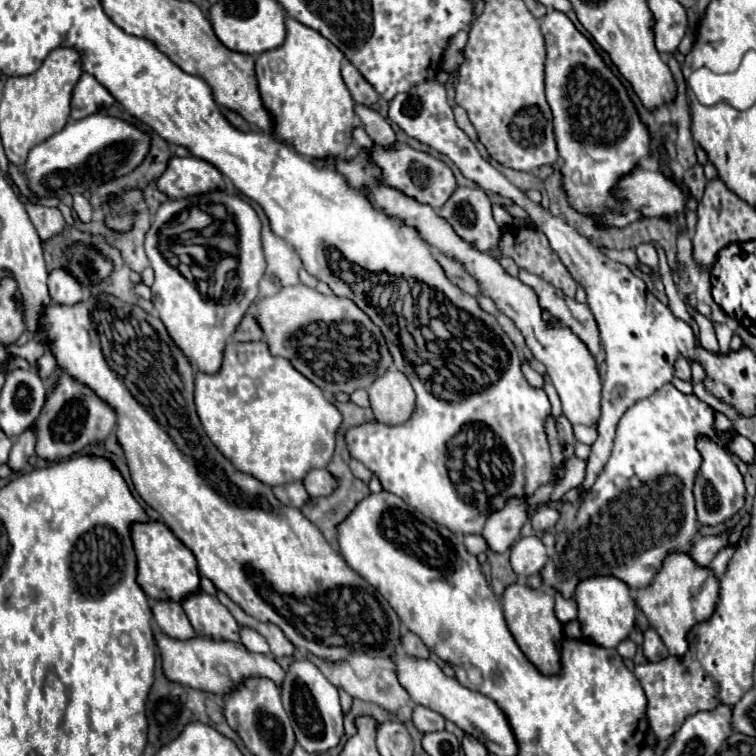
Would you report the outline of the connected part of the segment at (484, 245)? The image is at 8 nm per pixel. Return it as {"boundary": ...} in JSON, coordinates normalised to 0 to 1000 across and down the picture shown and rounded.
{"boundary":[[[606,247],[579,282],[598,298],[606,313],[632,332],[646,332],[661,316],[661,300],[651,287],[648,263],[638,250]]]}

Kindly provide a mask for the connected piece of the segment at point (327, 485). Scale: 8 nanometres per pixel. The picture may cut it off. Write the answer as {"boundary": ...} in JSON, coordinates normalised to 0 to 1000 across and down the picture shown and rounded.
{"boundary":[[[413,620],[405,631],[402,631],[402,644],[405,652],[410,657],[426,657],[426,655],[437,655],[439,647],[444,644],[444,634],[431,623],[431,620]]]}

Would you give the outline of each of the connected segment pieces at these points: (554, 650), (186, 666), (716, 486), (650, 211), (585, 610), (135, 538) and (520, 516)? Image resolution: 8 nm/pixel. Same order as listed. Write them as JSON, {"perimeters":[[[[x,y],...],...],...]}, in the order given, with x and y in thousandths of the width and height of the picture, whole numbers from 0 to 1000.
{"perimeters":[[[[677,771],[667,779],[664,787],[664,803],[667,816],[672,824],[672,832],[677,835],[685,856],[693,861],[693,866],[714,885],[720,893],[730,893],[741,885],[741,848],[743,848],[743,824],[733,813],[733,790],[722,782],[704,779],[693,771]]],[[[204,837],[206,853],[214,869],[214,888],[222,901],[238,903],[251,911],[278,914],[288,919],[304,917],[320,898],[325,896],[354,896],[365,906],[376,898],[376,885],[360,872],[360,866],[344,866],[328,861],[317,848],[275,848],[272,843],[254,843],[254,845],[230,845],[220,837]]],[[[937,581],[923,583],[923,597],[929,599],[929,618],[923,623],[921,642],[918,642],[921,679],[923,679],[926,694],[944,697],[968,687],[984,671],[987,644],[974,612],[944,583],[937,583]]],[[[849,221],[817,242],[815,258],[852,287],[894,287],[907,276],[907,258],[889,237]]],[[[778,763],[778,769],[767,769],[767,774],[762,774],[759,795],[765,798],[770,840],[794,856],[815,856],[839,832],[841,800],[833,792],[833,776],[825,774],[825,769],[815,769],[815,763]]],[[[214,689],[180,692],[175,694],[172,705],[183,747],[180,769],[198,792],[228,790],[230,795],[241,795],[243,790],[249,790],[249,784],[257,784],[265,776],[265,763],[254,729]]],[[[672,660],[669,671],[651,679],[640,694],[638,710],[643,713],[646,729],[651,731],[672,729],[696,689],[698,673],[693,660]]]]}

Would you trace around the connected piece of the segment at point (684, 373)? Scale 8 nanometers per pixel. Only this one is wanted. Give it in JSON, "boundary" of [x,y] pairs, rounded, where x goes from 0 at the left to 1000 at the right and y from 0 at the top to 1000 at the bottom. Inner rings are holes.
{"boundary":[[[897,470],[897,475],[894,475],[894,480],[892,480],[892,496],[894,499],[899,499],[899,501],[905,501],[905,504],[913,504],[913,478],[907,475],[907,472],[902,472],[902,470]]]}

